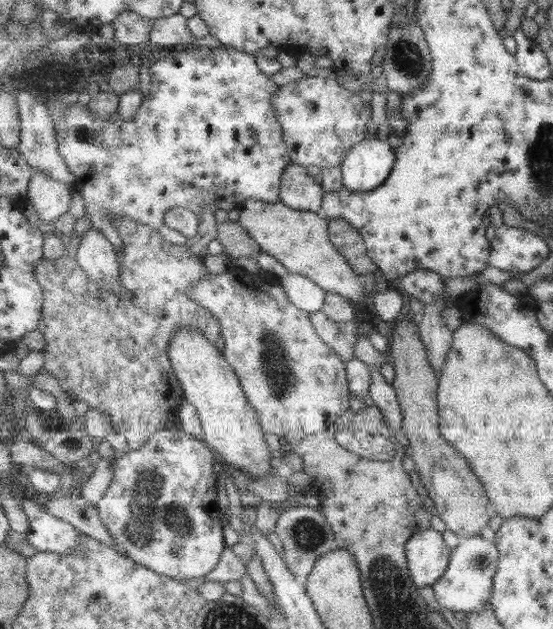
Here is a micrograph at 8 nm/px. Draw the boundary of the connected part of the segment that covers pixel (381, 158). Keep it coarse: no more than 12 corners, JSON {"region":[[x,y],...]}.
{"region":[[365,139],[341,166],[344,187],[376,190],[392,175],[396,150]]}

